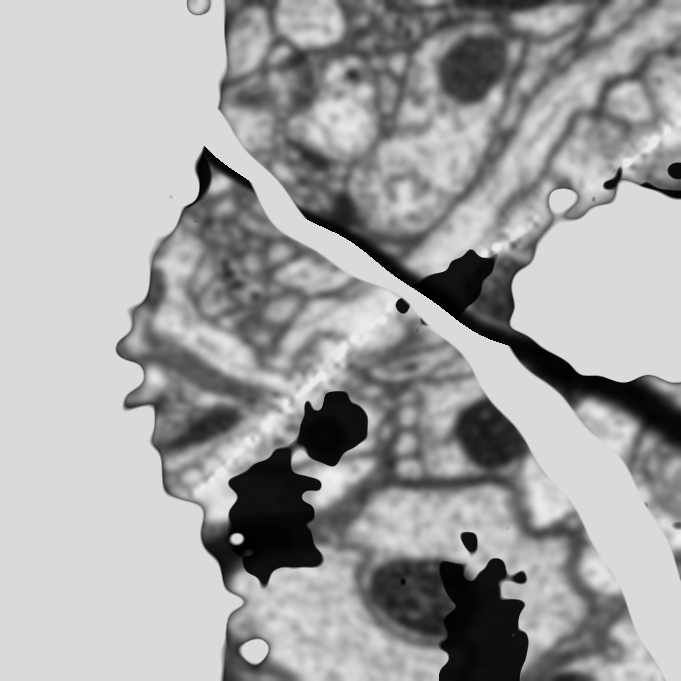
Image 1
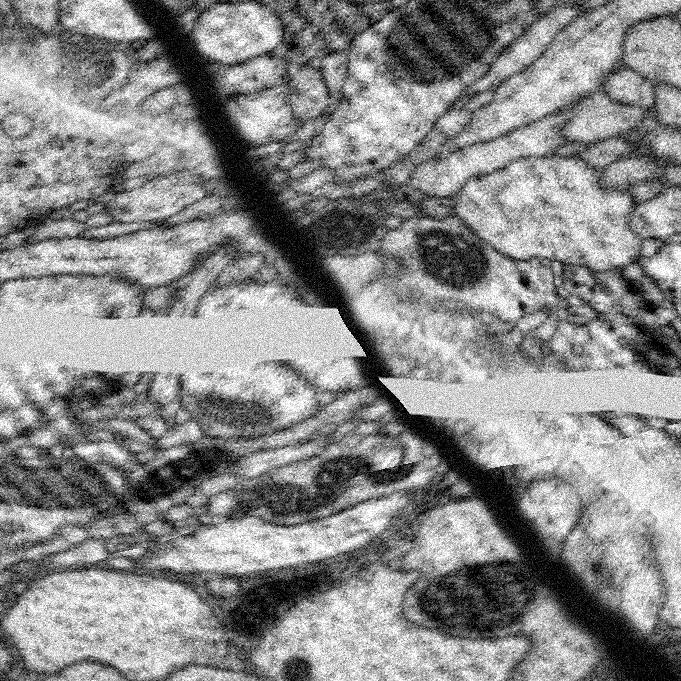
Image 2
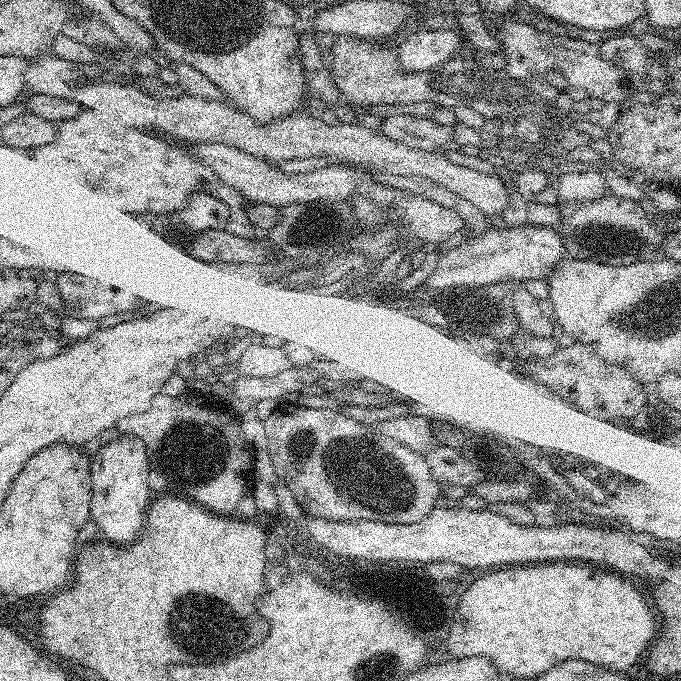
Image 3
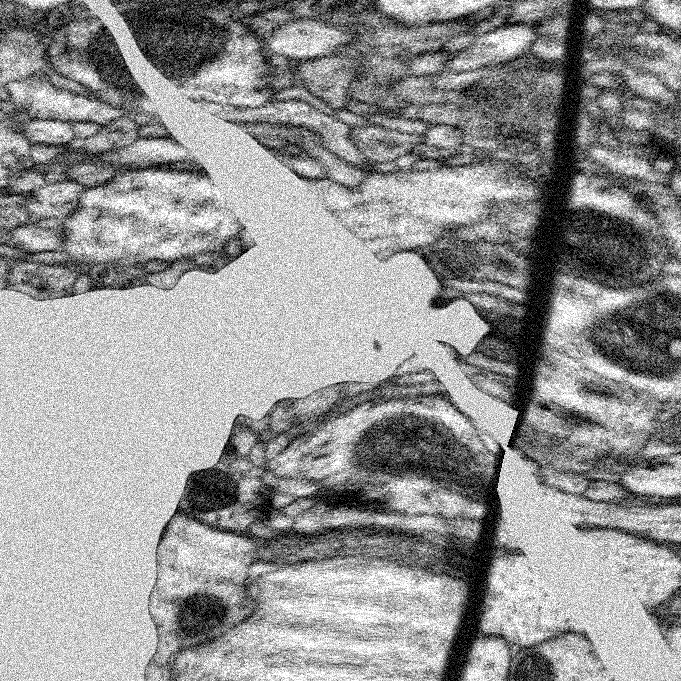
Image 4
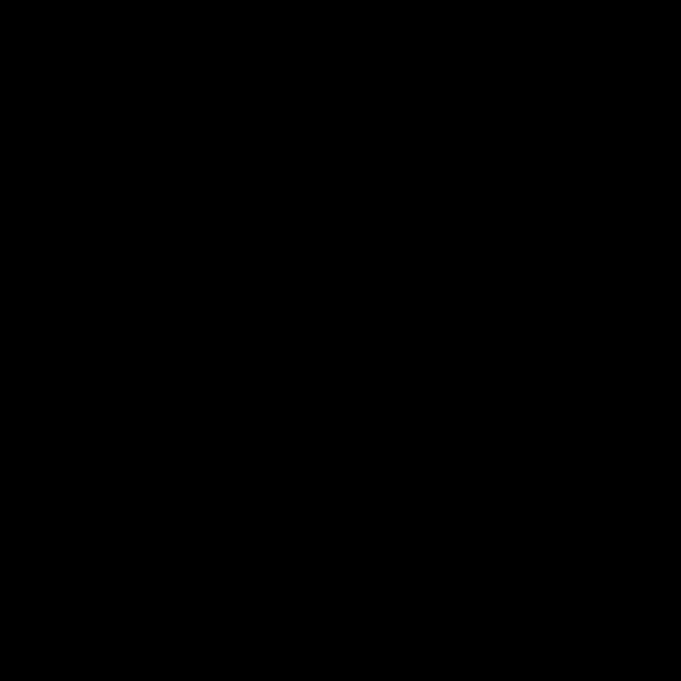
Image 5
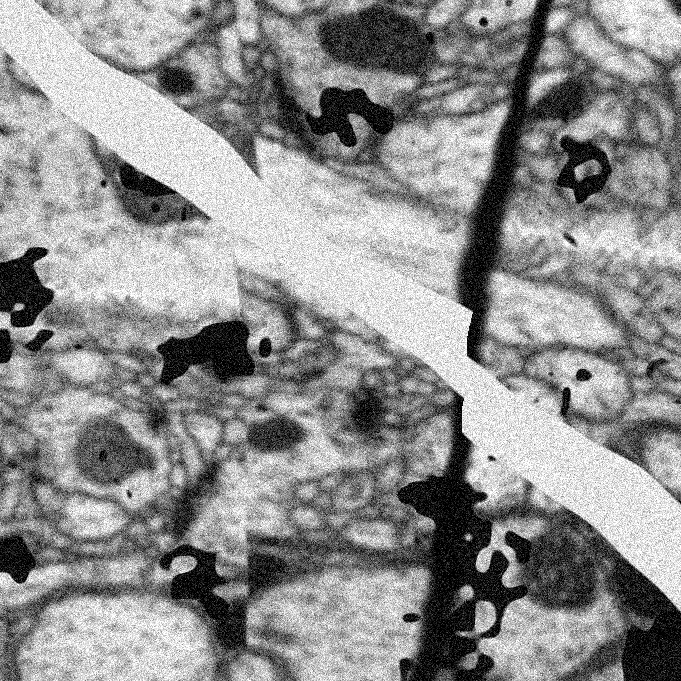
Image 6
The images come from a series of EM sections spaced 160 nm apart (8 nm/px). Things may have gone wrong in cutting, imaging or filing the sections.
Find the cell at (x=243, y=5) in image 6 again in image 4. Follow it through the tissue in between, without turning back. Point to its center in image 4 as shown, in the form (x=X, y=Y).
(x=502, y=45)

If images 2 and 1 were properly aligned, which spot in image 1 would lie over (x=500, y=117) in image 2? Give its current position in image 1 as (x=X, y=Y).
(x=528, y=145)

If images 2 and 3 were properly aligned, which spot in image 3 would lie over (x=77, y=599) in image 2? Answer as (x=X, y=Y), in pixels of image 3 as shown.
(x=592, y=599)

